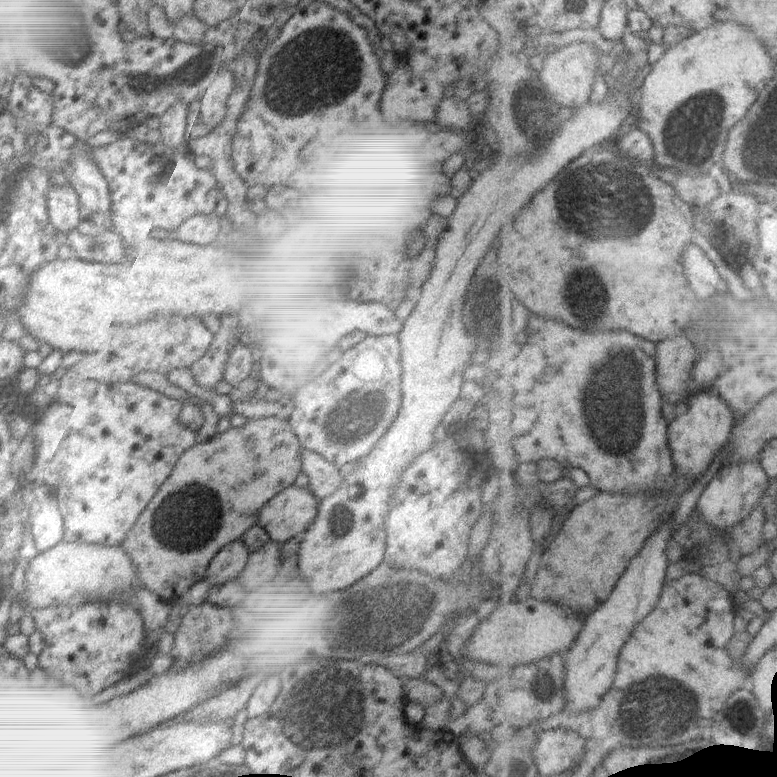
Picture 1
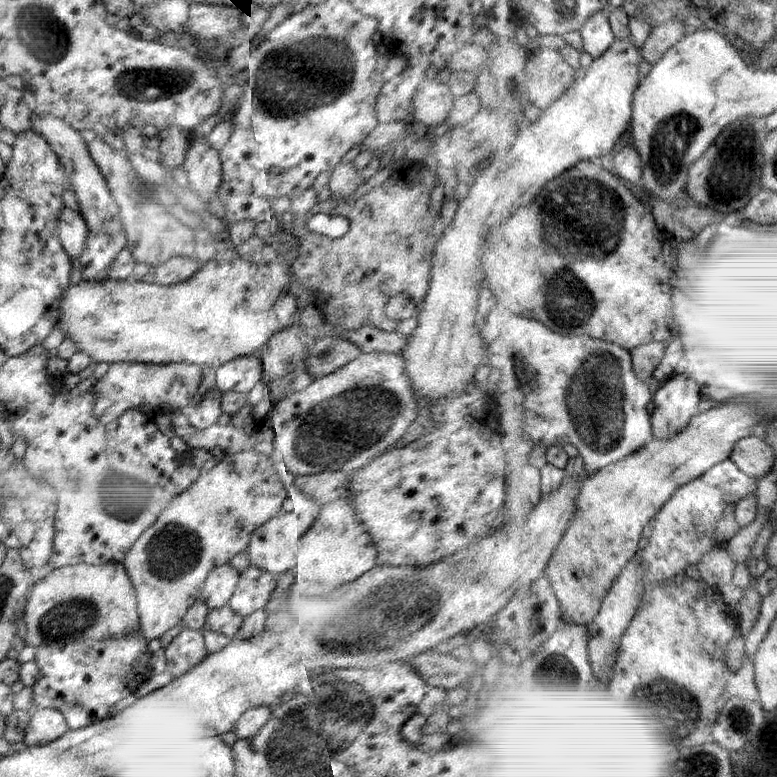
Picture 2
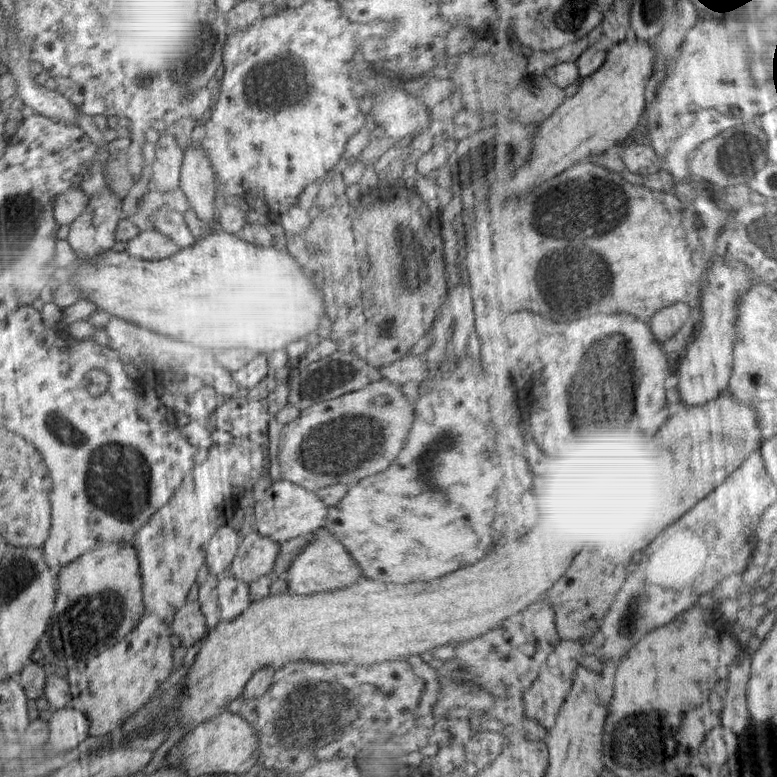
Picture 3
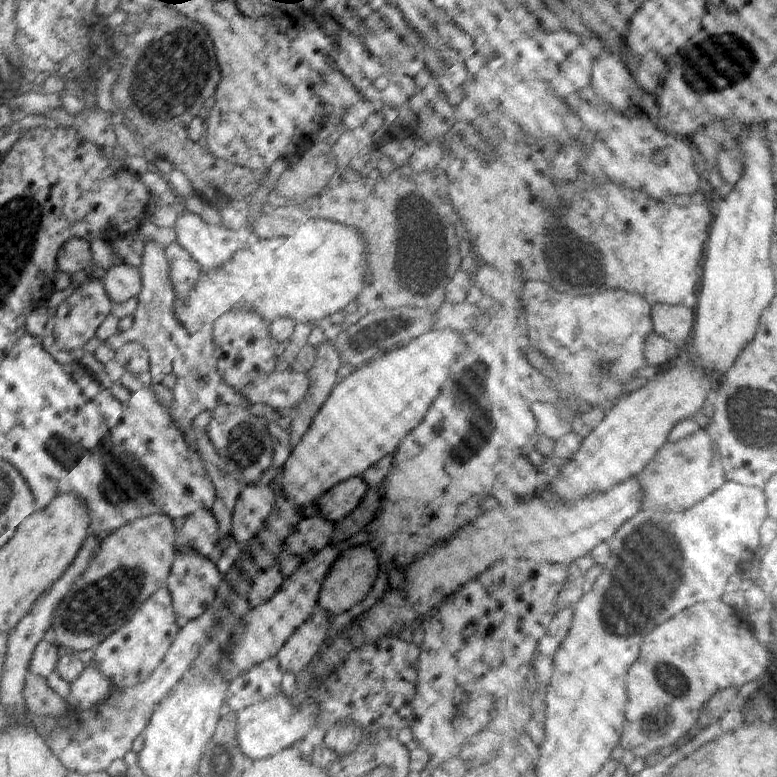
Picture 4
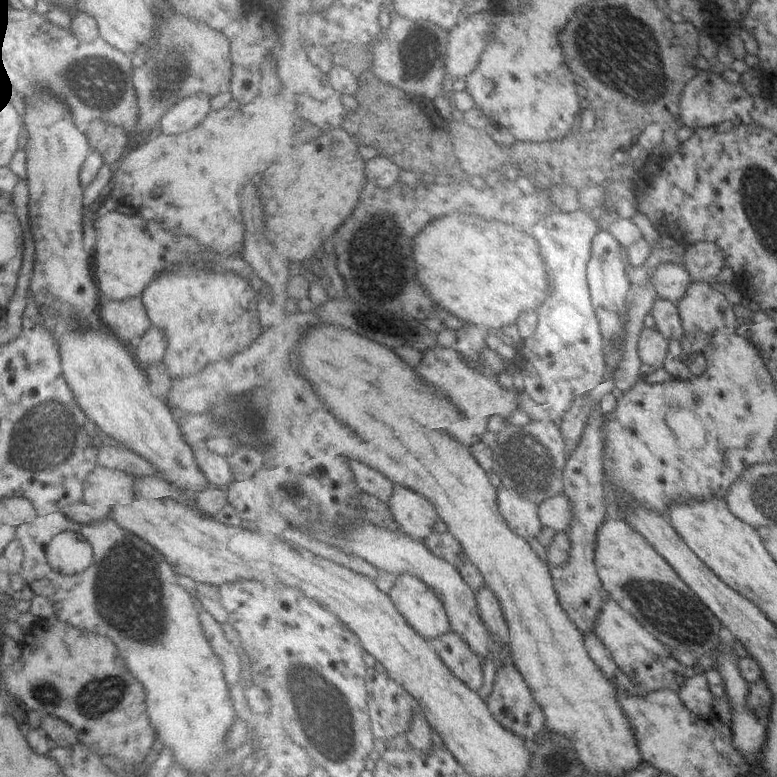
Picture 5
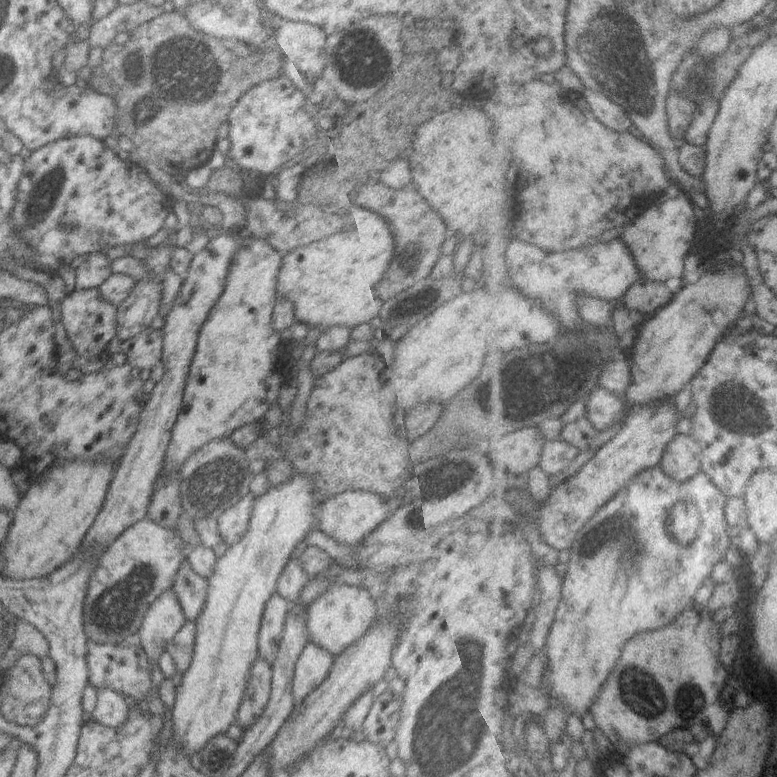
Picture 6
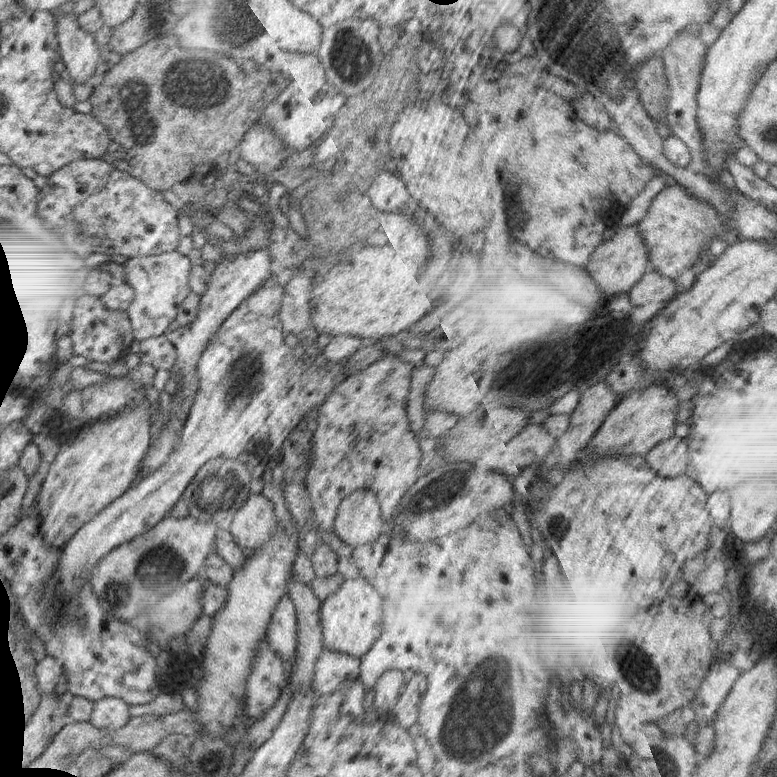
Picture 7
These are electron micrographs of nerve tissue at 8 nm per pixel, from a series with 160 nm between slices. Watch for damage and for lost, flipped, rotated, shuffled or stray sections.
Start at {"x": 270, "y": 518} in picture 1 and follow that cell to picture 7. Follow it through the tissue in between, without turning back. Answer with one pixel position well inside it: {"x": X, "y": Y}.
{"x": 359, "y": 519}

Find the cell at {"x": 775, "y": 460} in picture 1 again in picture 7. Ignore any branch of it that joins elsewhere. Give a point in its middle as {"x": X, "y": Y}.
{"x": 756, "y": 505}

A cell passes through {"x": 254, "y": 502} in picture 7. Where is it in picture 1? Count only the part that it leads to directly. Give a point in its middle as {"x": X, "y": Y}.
{"x": 228, "y": 565}

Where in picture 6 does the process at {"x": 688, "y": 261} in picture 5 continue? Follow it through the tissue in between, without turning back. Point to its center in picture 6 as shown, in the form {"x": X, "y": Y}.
{"x": 95, "y": 270}

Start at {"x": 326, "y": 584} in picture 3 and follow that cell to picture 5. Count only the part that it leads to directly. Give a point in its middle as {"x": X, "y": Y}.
{"x": 422, "y": 612}

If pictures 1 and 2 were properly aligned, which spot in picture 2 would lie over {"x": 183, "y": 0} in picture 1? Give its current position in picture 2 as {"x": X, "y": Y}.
{"x": 184, "y": 0}

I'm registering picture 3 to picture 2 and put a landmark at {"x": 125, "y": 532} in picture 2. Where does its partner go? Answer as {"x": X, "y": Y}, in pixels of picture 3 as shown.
{"x": 122, "y": 516}

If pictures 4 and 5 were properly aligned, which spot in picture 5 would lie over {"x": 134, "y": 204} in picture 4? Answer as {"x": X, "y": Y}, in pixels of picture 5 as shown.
{"x": 654, "y": 191}

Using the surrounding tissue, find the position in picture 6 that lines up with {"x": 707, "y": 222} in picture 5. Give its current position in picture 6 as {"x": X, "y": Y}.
{"x": 97, "y": 224}

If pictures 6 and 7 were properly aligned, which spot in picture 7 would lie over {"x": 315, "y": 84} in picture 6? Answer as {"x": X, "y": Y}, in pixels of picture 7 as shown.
{"x": 321, "y": 78}

